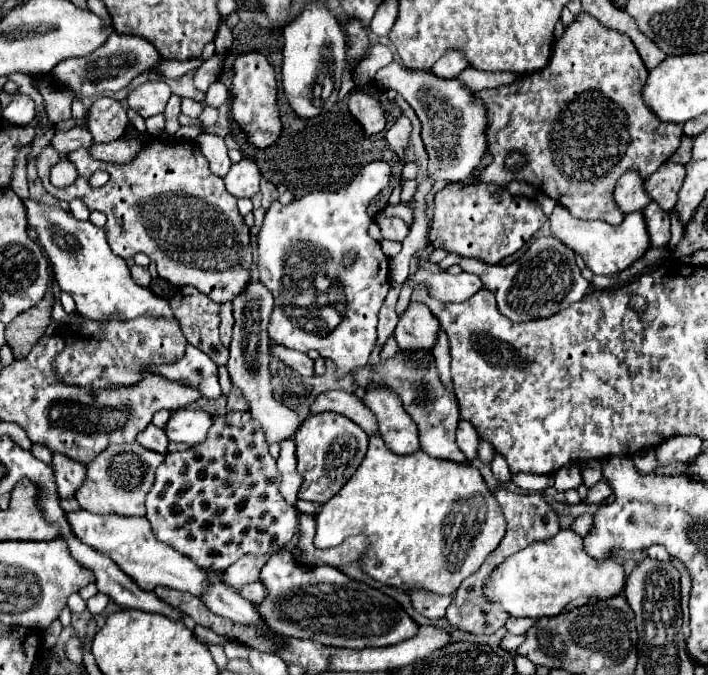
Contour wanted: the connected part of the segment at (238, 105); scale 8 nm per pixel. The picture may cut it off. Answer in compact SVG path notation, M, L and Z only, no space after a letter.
M245 53L239 55L234 64L234 77L232 81L233 106L231 116L239 122L239 126L245 130L251 144L257 148L271 146L281 132L279 122L279 108L277 108L277 80L273 74L273 66L265 62L263 56L251 56Z

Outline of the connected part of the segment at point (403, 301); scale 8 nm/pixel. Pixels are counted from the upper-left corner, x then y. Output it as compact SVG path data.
M405 282L396 304L396 312L398 316L401 316L401 314L403 314L403 312L407 309L408 303L410 302L411 294L412 289Z

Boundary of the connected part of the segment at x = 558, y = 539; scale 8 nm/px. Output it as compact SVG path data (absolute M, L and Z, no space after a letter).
M569 528L559 530L553 538L545 542L535 542L521 552L505 558L489 576L485 584L485 598L491 604L501 606L511 616L543 618L561 614L563 608L579 598L611 598L623 592L623 566L607 558L603 562L593 560L585 554L583 538Z

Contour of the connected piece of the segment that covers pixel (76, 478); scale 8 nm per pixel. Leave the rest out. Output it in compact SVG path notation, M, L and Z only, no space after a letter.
M53 454L53 470L55 470L57 486L59 486L59 496L63 500L75 498L75 492L79 490L79 484L83 484L83 480L85 480L87 468L79 462L67 458L67 456Z

